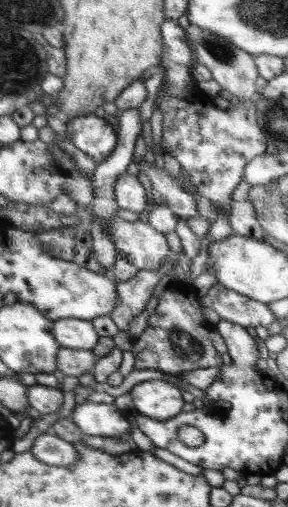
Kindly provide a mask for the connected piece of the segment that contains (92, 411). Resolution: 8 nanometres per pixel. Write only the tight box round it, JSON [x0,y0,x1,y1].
[71,401,131,435]

